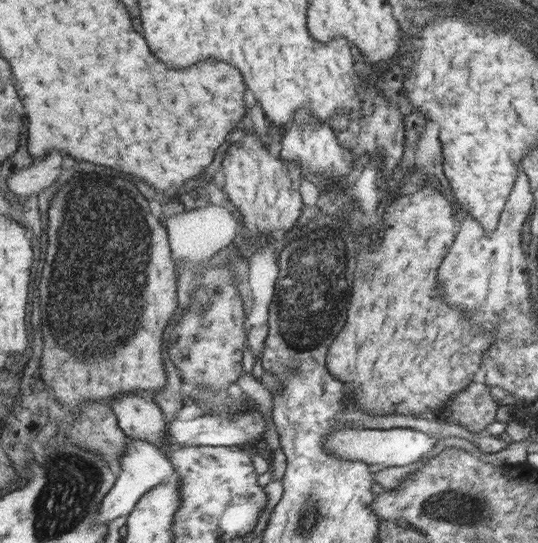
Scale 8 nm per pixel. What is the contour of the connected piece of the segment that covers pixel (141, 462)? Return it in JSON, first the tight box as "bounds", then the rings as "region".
{"bounds":[91,437,176,524],"region":[[[131,437],[126,442],[126,450],[124,450],[122,458],[119,458],[116,469],[119,484],[115,484],[115,492],[111,492],[111,496],[107,496],[107,504],[103,504],[103,516],[97,516],[91,523],[109,524],[121,516],[129,516],[143,495],[155,486],[176,476],[175,467],[171,463],[171,459],[167,457],[167,453],[162,450],[162,446]]]}

